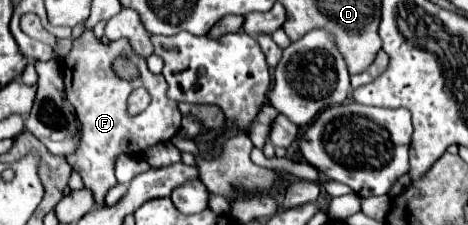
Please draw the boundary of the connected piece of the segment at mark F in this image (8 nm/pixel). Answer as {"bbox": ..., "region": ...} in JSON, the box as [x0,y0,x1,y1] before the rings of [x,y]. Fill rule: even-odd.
{"bbox":[64,29,182,207],"region":[[[88,29],[80,37],[72,41],[70,53],[64,57],[64,77],[66,77],[66,97],[76,109],[76,117],[80,121],[80,141],[76,145],[76,151],[66,157],[66,161],[74,167],[74,171],[80,173],[84,185],[94,193],[96,205],[104,207],[104,197],[110,187],[114,187],[118,181],[114,177],[114,163],[118,155],[144,155],[144,151],[156,143],[170,141],[180,131],[182,115],[178,111],[178,105],[166,99],[166,83],[162,75],[154,75],[146,67],[146,59],[132,53],[130,57],[140,69],[140,79],[136,81],[122,81],[112,71],[112,59],[126,51],[128,41],[108,41],[102,43],[96,39],[94,31]],[[144,87],[152,101],[146,111],[142,111],[136,117],[128,117],[126,101],[128,95]]]}

